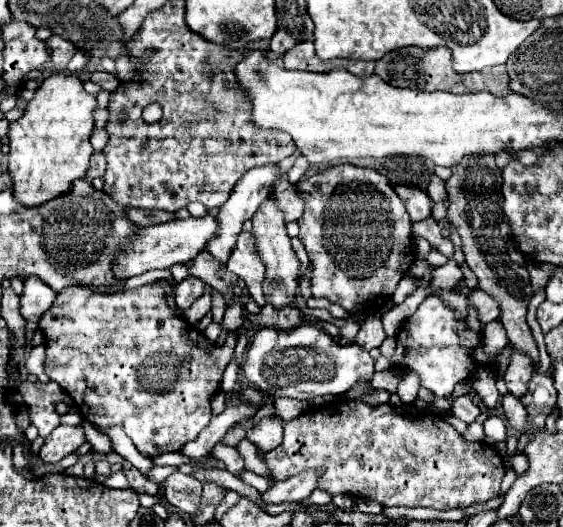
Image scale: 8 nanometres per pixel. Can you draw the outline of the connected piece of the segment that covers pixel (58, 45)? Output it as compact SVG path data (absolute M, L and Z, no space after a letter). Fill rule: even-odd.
M52 35L45 43L49 47L52 64L54 64L56 68L64 70L64 68L68 66L70 58L72 58L74 52L76 52L76 46L70 44L68 40L64 40L64 38L58 35Z

